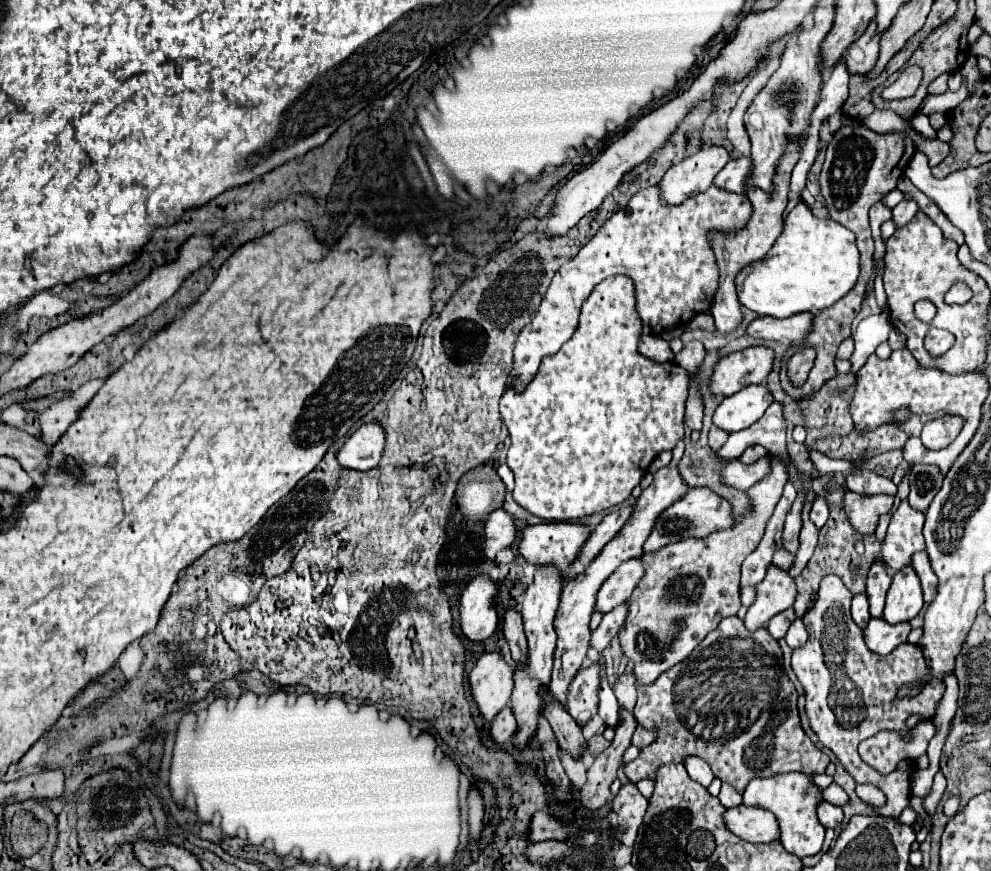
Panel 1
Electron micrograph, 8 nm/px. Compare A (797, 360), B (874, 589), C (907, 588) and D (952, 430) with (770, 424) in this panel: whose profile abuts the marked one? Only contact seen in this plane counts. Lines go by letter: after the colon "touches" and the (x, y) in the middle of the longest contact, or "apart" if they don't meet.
A: apart
B: apart
C: apart
D: apart

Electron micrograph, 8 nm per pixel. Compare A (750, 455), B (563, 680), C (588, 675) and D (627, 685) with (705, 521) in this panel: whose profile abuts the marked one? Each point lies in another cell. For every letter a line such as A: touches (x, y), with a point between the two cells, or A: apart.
A: apart
B: touches (658, 517)
C: apart
D: apart

